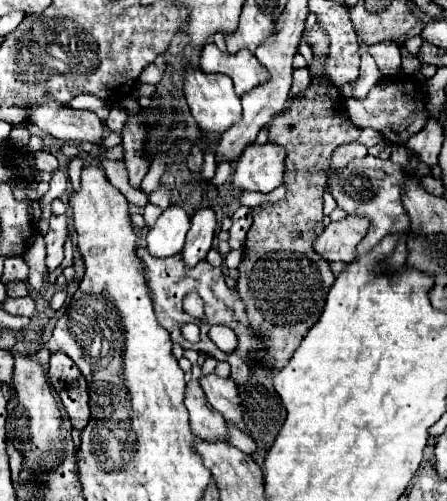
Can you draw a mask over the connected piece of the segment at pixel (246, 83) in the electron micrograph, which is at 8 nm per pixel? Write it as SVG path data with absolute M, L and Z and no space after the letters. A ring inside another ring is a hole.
M214 42L206 44L206 48L202 50L200 68L210 74L220 72L230 76L234 80L238 96L268 80L268 70L264 70L264 66L256 60L256 56L250 50L240 50L236 54L230 54L218 50Z

